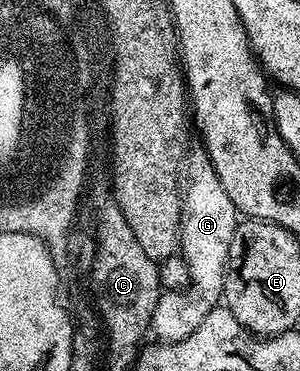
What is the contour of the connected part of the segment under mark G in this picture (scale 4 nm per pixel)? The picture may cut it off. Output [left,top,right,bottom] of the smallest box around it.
[149,195,240,343]

